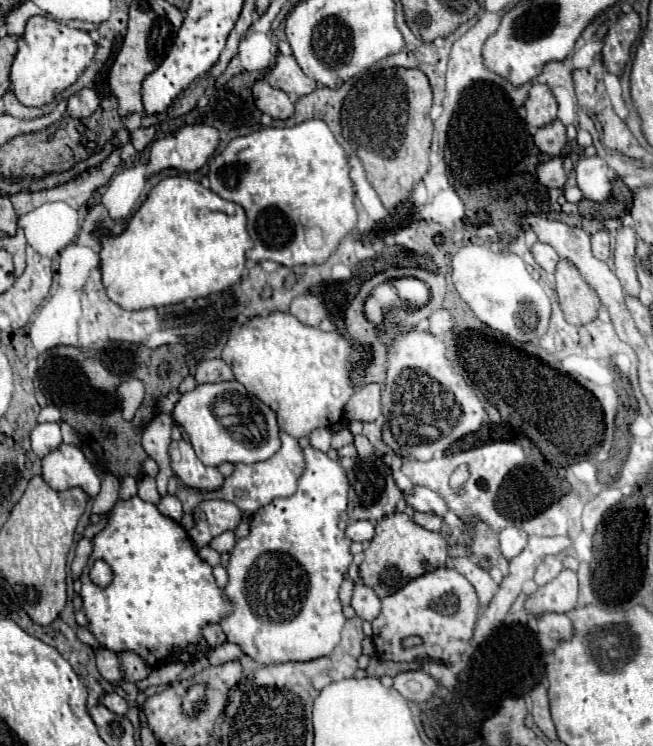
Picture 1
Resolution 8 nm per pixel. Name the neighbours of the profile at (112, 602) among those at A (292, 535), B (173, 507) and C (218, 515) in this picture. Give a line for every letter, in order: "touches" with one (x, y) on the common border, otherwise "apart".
A: touches (230, 602)
B: touches (165, 515)
C: touches (191, 541)

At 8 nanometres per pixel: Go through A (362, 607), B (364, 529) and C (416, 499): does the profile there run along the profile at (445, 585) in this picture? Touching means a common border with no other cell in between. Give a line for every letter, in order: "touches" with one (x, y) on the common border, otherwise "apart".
A: touches (379, 612)
B: apart
C: apart

